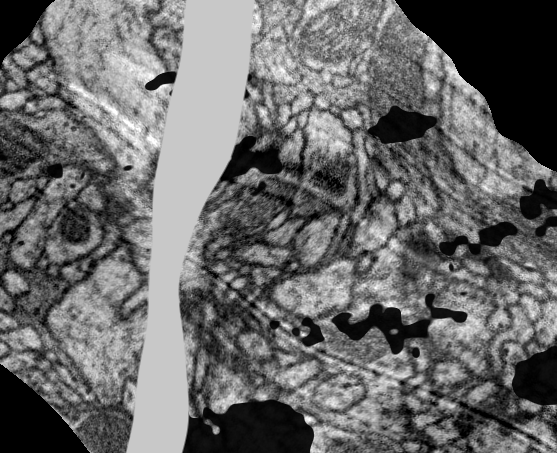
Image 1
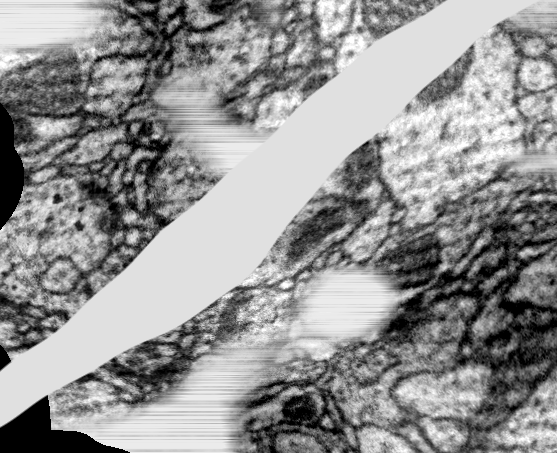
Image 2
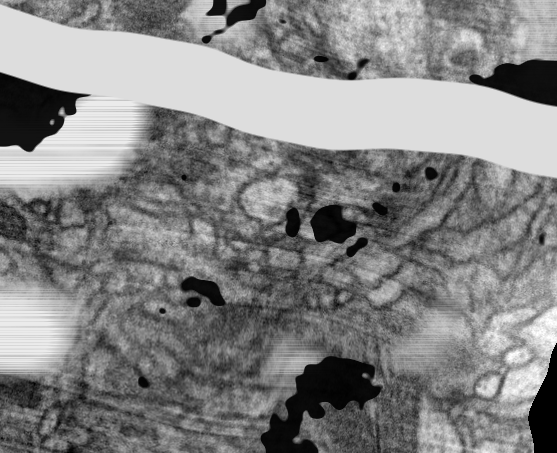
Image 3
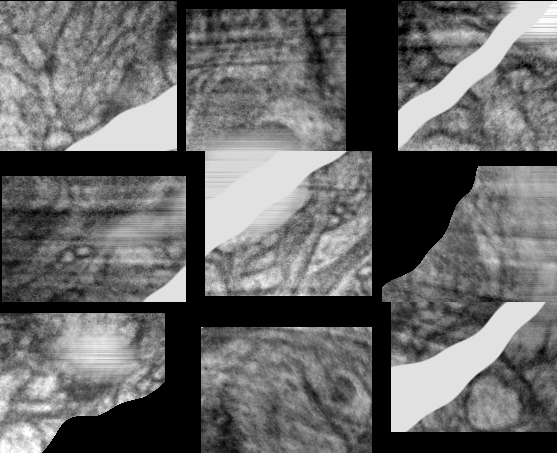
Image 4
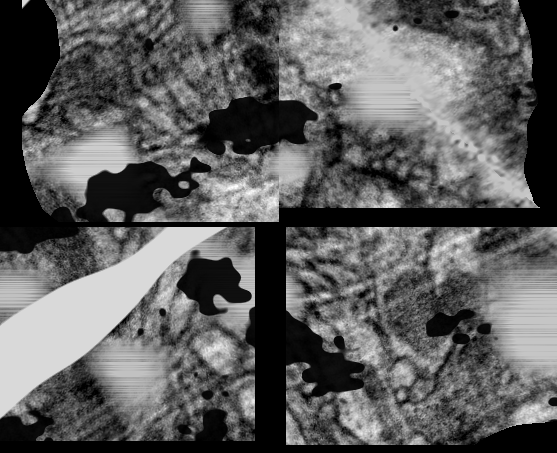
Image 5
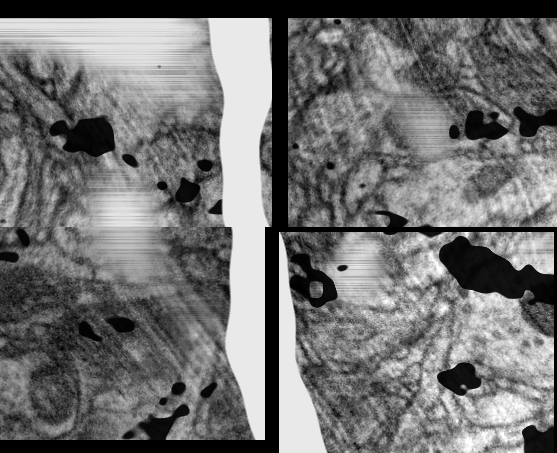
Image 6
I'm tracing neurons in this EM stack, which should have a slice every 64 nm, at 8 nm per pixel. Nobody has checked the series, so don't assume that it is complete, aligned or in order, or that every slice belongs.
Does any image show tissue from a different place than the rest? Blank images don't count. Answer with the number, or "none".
2

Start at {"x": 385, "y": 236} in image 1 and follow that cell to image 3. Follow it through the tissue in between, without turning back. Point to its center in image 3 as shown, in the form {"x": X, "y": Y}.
{"x": 249, "y": 230}

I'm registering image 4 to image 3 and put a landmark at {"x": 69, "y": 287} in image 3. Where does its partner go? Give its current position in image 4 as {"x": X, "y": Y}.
{"x": 52, "y": 133}

